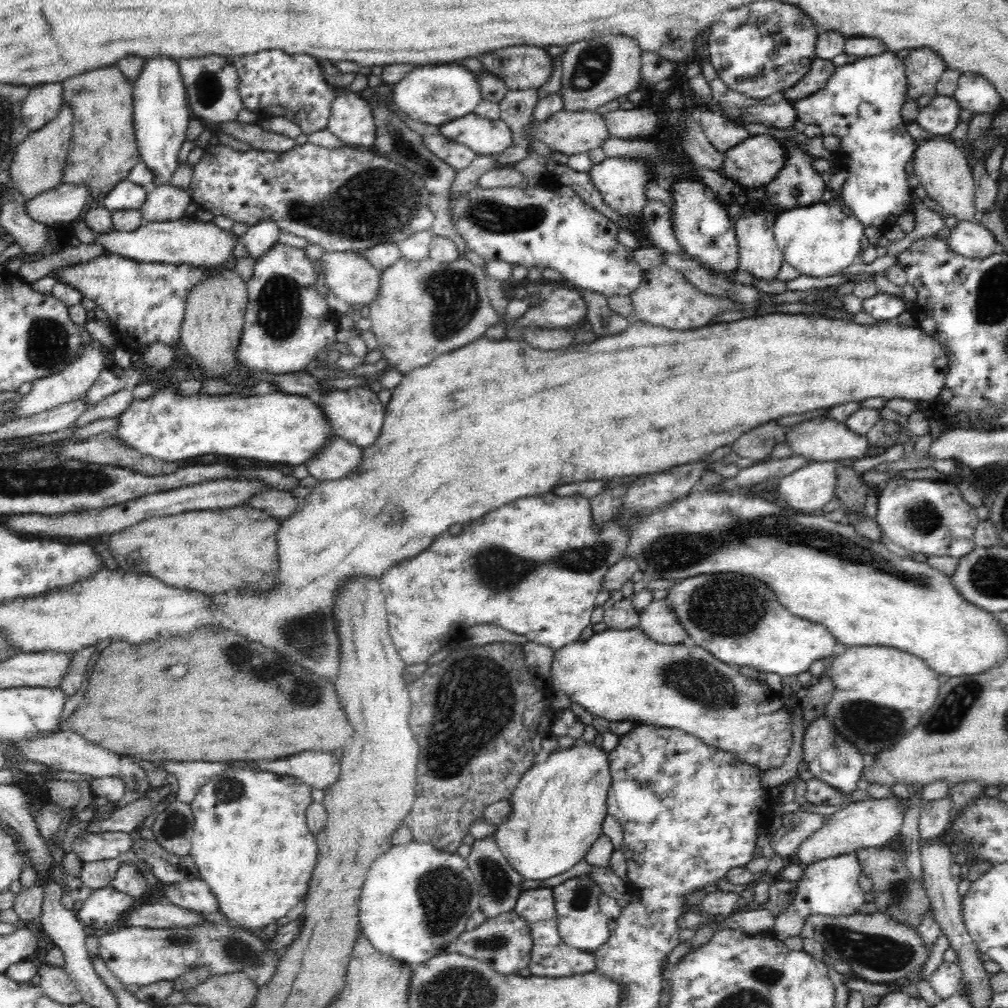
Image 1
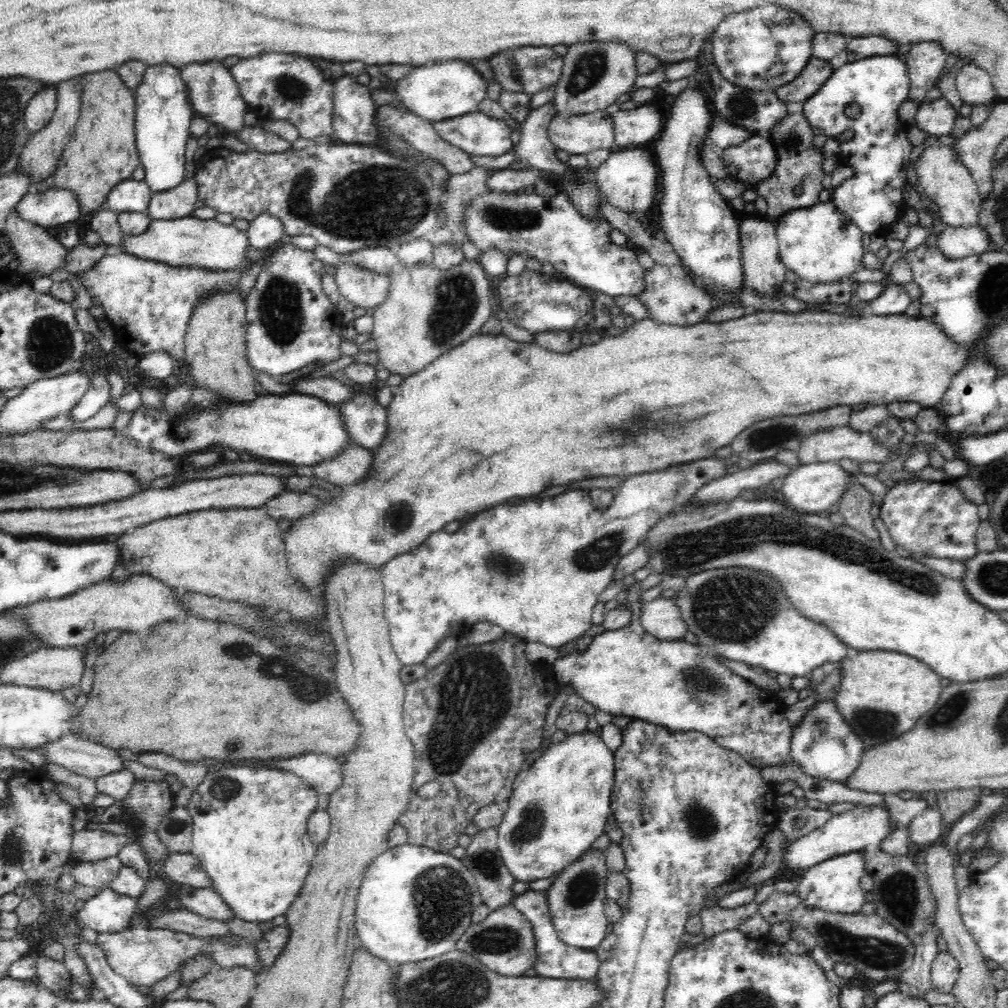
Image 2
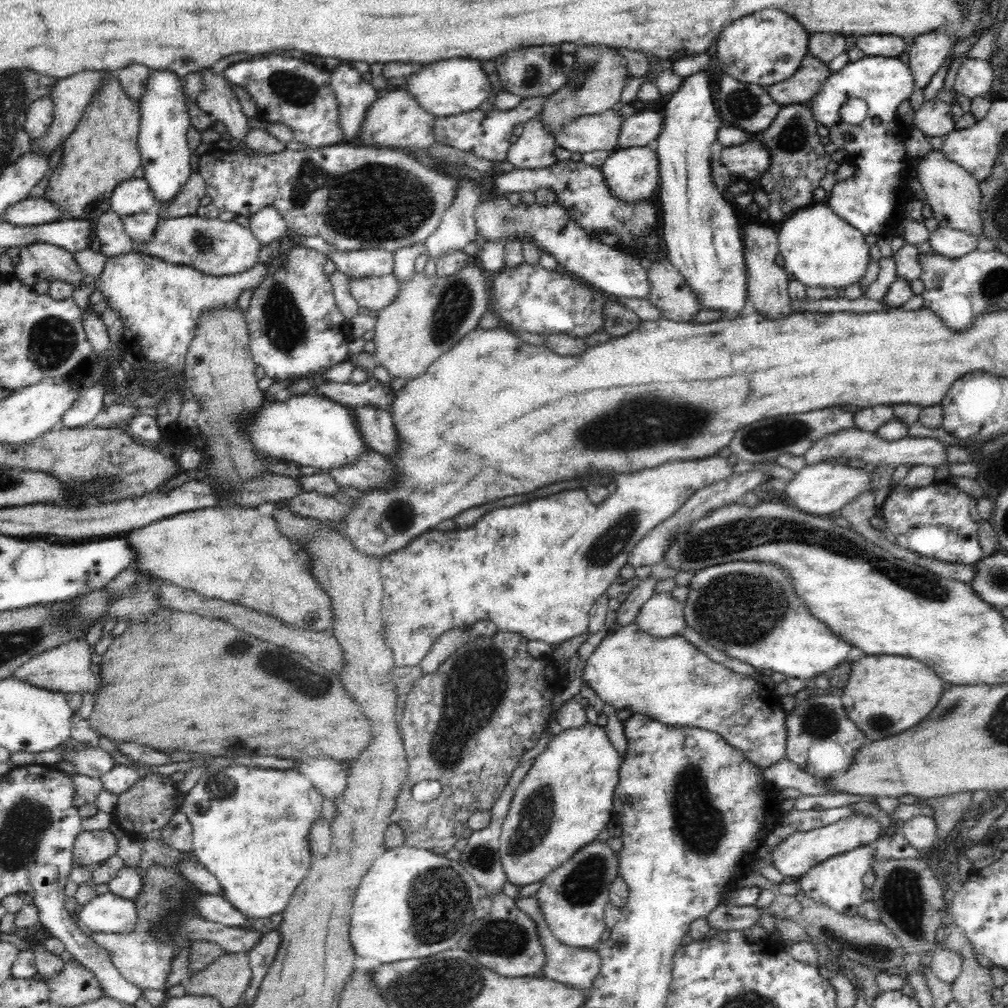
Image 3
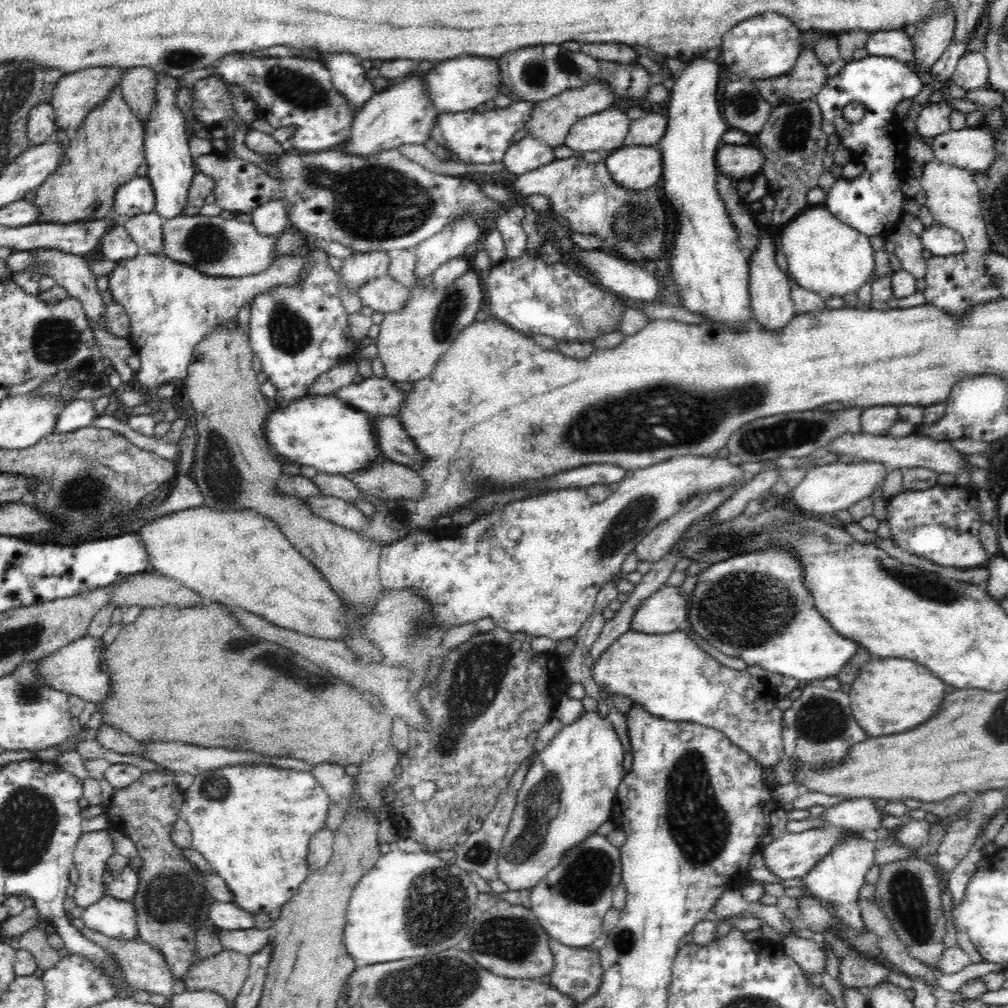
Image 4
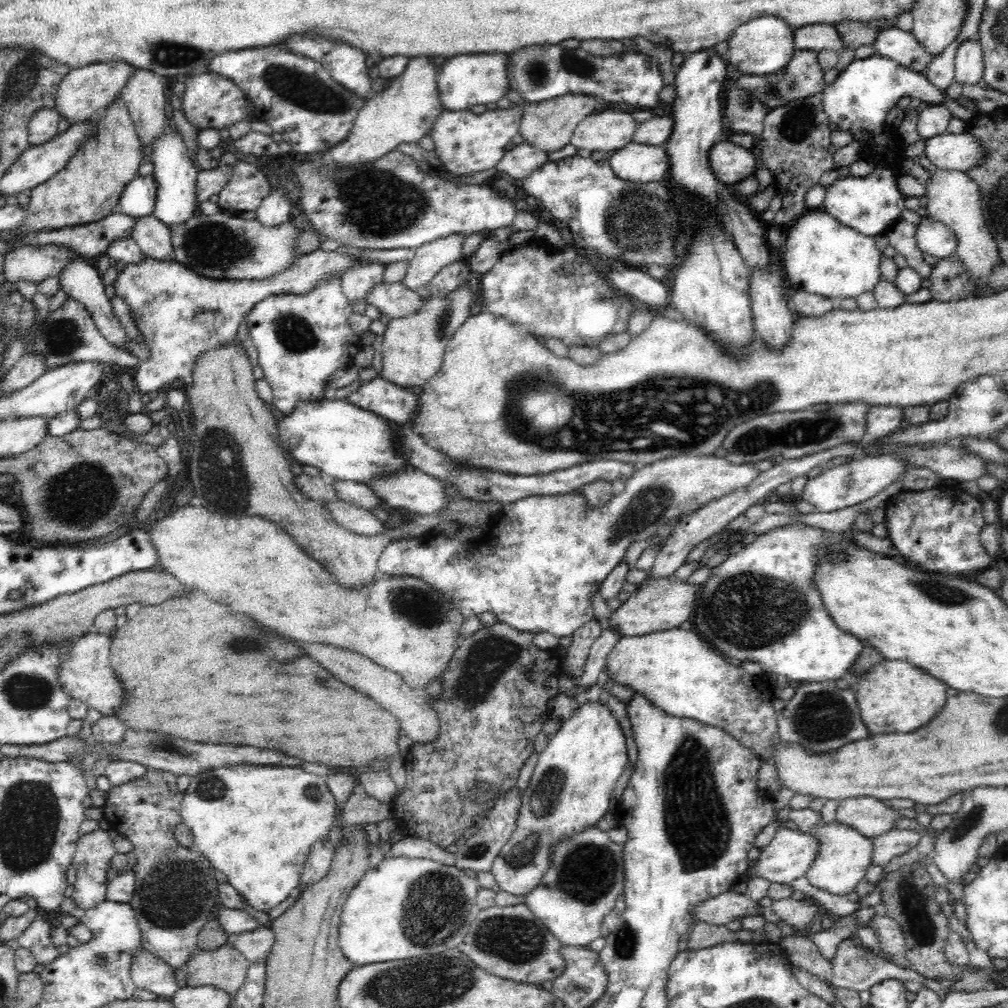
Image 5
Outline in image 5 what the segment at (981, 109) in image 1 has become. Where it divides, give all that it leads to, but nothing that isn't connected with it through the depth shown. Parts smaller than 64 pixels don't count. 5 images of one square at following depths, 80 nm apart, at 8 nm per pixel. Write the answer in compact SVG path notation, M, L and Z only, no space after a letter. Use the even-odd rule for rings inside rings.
M978 38L962 41L955 54L955 80L963 84L981 84L983 50Z

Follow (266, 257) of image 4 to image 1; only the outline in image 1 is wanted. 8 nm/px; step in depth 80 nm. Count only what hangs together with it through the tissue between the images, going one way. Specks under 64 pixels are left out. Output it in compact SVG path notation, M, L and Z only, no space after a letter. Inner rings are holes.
M194 217L164 222L146 222L132 232L120 232L113 228L110 232L94 232L94 235L98 235L96 242L104 246L105 252L108 253L137 261L189 264L209 270L232 265L236 261L232 252L241 238L233 231L218 227L212 220L203 222Z

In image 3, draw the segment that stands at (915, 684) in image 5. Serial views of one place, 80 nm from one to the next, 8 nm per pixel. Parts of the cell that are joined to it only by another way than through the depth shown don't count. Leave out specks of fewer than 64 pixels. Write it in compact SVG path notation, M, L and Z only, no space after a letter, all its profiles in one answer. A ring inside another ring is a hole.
M868 655L852 664L842 703L868 742L900 734L924 720L938 704L944 681L922 661L907 656Z

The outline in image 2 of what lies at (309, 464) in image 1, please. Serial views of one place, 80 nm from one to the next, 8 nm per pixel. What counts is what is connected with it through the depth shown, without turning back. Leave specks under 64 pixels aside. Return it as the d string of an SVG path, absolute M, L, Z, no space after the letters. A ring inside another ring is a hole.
M350 444L338 456L312 466L312 474L337 486L358 484L372 470L374 453L366 447Z

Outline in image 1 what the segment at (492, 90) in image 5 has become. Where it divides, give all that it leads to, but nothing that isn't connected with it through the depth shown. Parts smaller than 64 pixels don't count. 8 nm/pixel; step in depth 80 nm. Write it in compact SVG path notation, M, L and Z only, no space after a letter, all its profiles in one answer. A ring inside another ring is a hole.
M456 63L442 64L442 66L414 66L403 80L393 86L393 101L402 112L405 112L412 120L418 120L424 124L441 127L446 121L456 120L474 113L475 106L482 100L477 74Z

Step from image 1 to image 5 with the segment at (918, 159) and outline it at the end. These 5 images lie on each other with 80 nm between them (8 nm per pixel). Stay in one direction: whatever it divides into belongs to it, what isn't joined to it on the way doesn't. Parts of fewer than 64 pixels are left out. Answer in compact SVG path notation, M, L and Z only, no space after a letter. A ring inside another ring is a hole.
M937 168L931 174L926 194L928 203L925 206L928 216L942 221L957 236L958 242L952 256L959 259L968 274L968 279L986 279L994 272L994 266L1000 264L1000 249L992 237L981 209L979 186L965 172L942 170Z

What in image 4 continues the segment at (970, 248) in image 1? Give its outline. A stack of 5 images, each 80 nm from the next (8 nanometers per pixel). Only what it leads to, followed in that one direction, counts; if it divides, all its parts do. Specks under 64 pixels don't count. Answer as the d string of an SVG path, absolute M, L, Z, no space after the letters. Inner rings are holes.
M938 224L926 227L919 236L923 248L933 256L950 256L965 250L963 236L952 228Z

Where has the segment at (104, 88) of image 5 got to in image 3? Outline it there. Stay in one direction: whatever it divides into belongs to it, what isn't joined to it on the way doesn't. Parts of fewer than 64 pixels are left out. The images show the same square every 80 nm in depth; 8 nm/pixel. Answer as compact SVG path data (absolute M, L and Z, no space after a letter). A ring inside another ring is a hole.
M83 70L82 72L74 73L74 76L57 80L57 84L54 86L54 89L52 89L50 96L54 103L54 120L52 120L52 124L48 126L48 132L46 132L42 138L31 140L31 150L51 155L57 146L63 144L68 136L70 136L70 133L76 128L78 122L80 122L82 114L84 114L86 106L90 104L90 100L94 98L96 90L103 86L108 76L108 71Z

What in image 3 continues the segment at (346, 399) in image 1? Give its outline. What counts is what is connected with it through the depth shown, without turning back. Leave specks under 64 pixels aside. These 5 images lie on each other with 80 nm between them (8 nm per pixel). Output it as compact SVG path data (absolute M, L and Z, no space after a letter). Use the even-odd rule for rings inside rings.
M356 406L351 408L362 433L364 443L373 451L386 456L398 452L398 433L390 411L380 410L375 406Z

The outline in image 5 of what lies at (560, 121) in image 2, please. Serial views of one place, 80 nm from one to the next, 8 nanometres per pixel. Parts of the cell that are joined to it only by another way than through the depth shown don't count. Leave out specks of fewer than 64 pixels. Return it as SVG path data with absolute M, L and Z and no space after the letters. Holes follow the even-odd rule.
M605 109L589 114L578 124L570 143L577 149L617 151L634 140L639 122L632 116L632 110Z

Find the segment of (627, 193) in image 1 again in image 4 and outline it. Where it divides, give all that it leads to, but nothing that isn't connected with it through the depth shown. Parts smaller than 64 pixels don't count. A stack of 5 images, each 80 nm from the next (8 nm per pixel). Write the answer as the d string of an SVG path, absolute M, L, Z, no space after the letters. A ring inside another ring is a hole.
M623 145L604 160L616 183L636 191L660 187L662 153L657 146Z

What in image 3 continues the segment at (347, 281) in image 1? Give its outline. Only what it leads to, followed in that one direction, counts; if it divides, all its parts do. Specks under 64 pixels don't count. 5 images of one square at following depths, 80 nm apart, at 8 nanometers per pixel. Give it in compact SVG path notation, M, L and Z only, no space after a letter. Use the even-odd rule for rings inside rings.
M393 273L380 277L363 277L350 280L350 293L358 302L359 307L367 308L370 312L378 312L390 307L401 290L400 282Z

